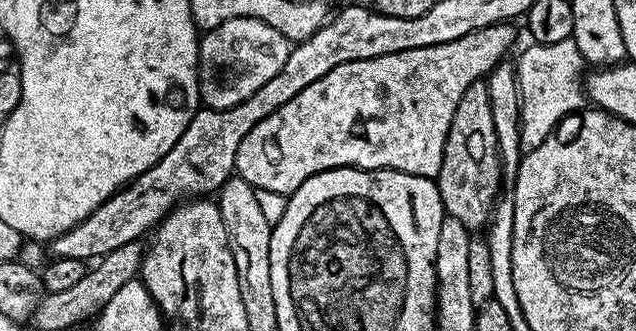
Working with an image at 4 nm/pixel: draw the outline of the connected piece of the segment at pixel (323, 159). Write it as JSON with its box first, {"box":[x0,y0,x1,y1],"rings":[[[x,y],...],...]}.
{"box":[235,22,515,194],"rings":[[[511,22],[494,24],[441,46],[354,60],[329,70],[325,78],[317,78],[313,86],[305,86],[297,98],[289,98],[281,110],[273,110],[265,122],[257,122],[257,126],[245,134],[245,142],[237,149],[235,172],[255,189],[284,194],[296,192],[308,178],[331,168],[392,168],[414,176],[438,177],[445,138],[461,94],[465,94],[473,82],[483,80],[508,55],[507,47],[515,40],[515,27]]]}

